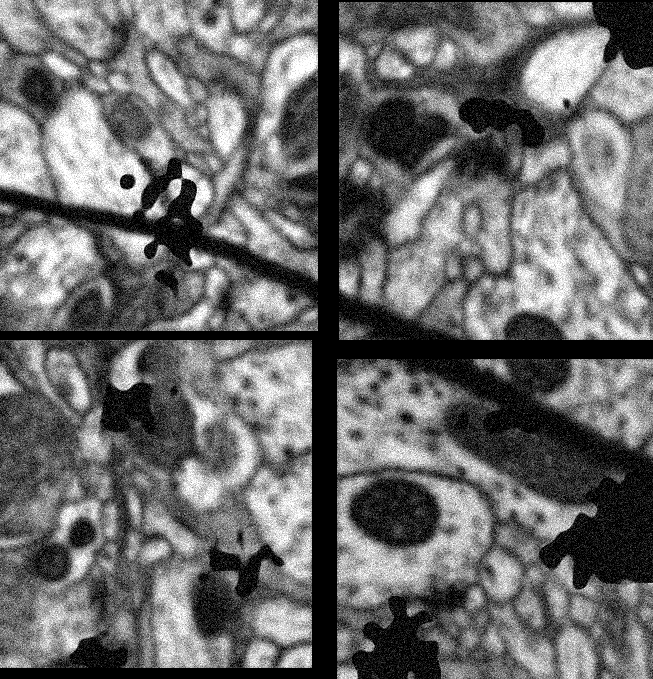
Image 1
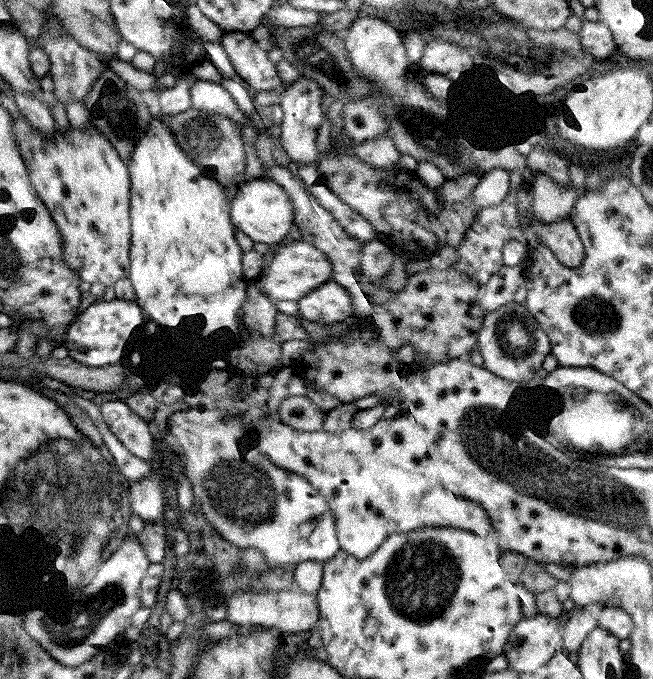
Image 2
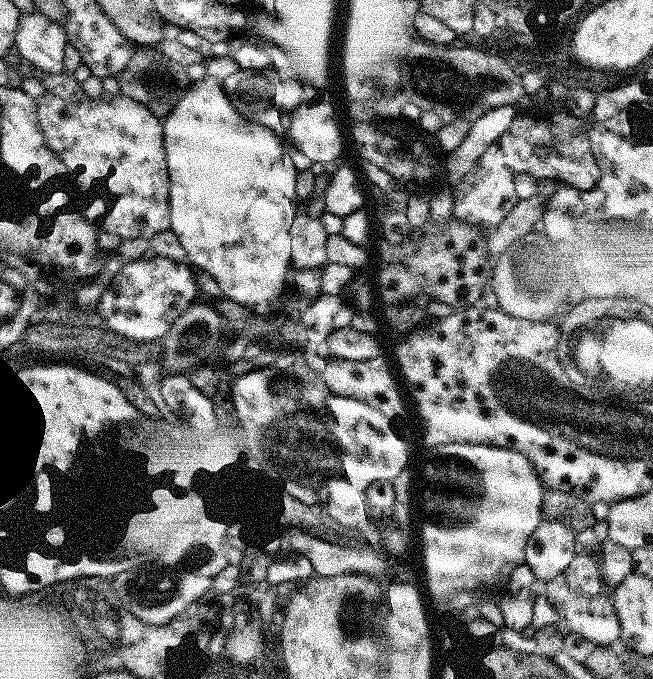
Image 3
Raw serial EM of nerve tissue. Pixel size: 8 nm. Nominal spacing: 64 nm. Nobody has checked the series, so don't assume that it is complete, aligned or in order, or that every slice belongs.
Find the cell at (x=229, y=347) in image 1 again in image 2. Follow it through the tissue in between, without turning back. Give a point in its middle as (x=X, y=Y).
(x=297, y=413)

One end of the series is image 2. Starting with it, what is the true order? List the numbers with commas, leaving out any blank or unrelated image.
2, 3, 1

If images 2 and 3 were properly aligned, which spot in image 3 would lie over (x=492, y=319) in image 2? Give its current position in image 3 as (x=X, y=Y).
(x=509, y=258)

